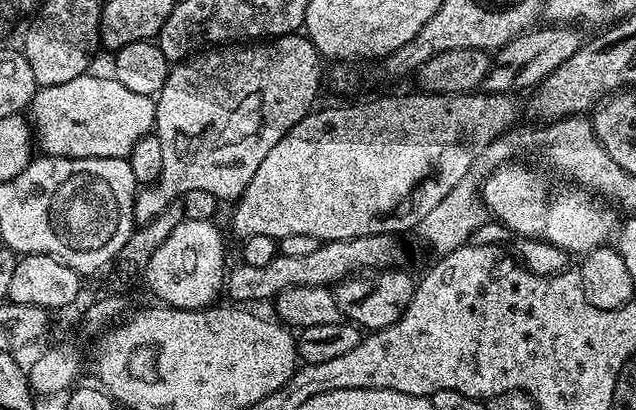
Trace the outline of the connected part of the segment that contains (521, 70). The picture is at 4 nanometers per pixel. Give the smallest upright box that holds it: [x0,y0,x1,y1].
[482,24,581,94]

